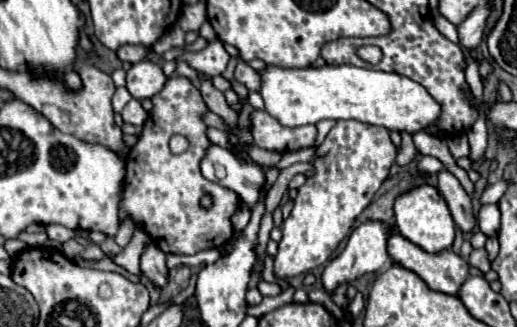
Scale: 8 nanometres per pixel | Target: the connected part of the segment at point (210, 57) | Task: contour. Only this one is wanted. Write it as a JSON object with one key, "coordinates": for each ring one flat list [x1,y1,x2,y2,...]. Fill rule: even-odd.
{"coordinates":[[214,38,204,50,200,52,184,51,177,57,178,63,188,62,194,70,202,72,202,74,210,74,210,76,218,76,226,70,226,64,230,60,228,52,224,50,224,44]]}

